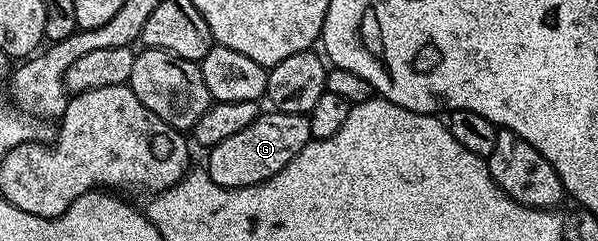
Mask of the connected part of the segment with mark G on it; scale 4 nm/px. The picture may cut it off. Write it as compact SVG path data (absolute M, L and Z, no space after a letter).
M273 109L259 114L248 129L240 129L233 137L220 141L220 145L209 148L210 155L204 163L204 170L210 174L212 181L221 187L247 187L262 183L268 177L280 173L300 149L310 142L310 120L304 115L293 115Z

